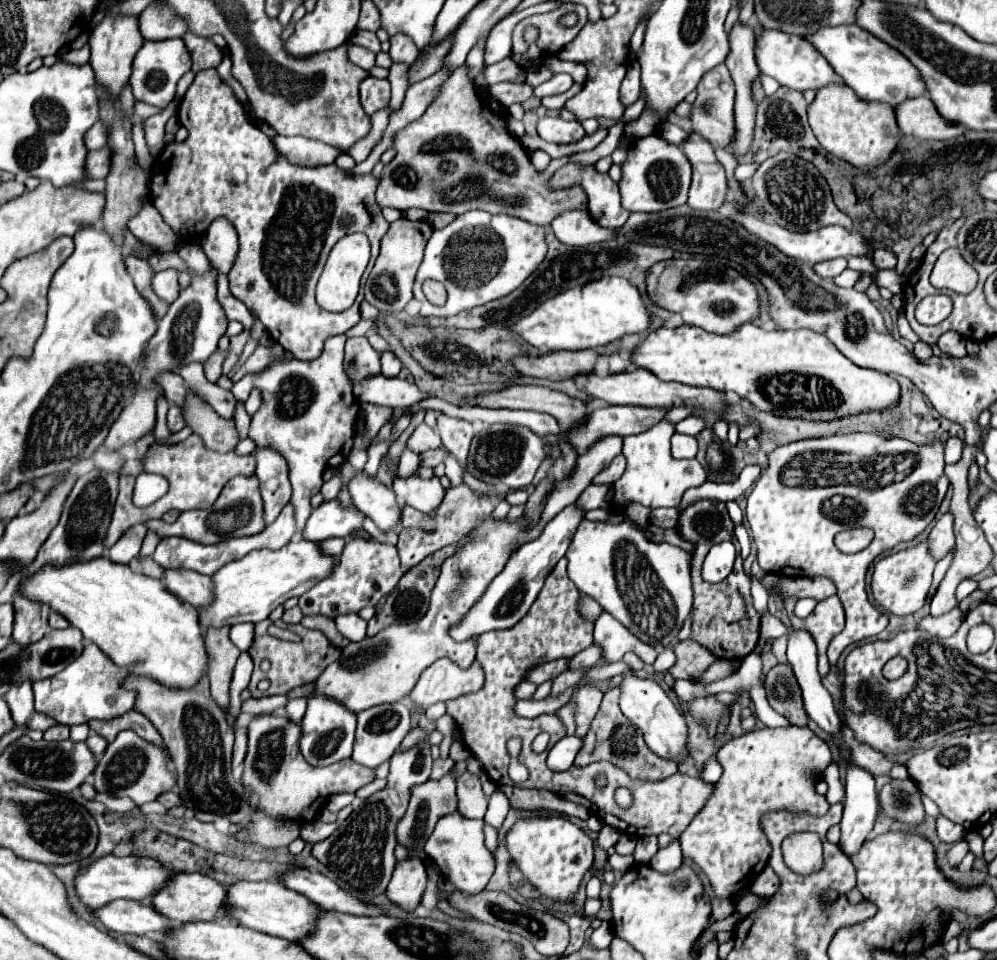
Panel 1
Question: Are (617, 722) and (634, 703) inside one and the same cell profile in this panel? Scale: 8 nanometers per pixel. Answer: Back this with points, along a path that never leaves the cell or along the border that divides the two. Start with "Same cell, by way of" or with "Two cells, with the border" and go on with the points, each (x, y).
Two cells, with the border (619, 686), (621, 688), (620, 708), (626, 715), (626, 718), (629, 718), (642, 731), (648, 748), (656, 756), (667, 761), (674, 761), (677, 765)

